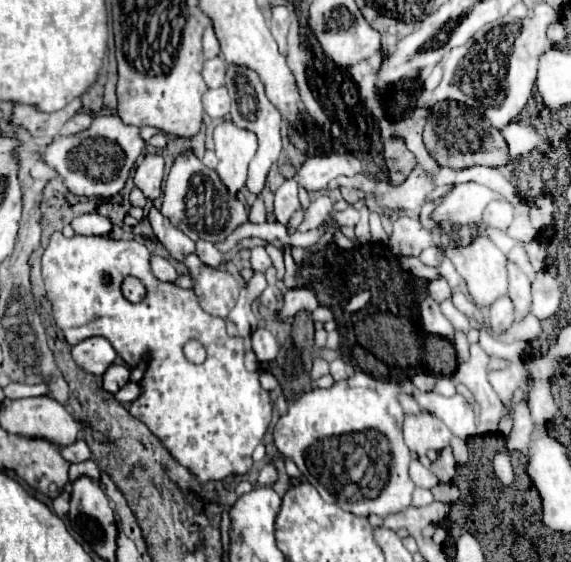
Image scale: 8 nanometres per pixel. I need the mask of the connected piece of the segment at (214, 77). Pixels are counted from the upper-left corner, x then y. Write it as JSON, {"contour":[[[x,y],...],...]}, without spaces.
{"contour":[[[217,56],[213,60],[207,60],[205,62],[205,68],[203,68],[203,78],[205,78],[205,84],[209,88],[219,88],[225,84],[225,70],[227,70],[227,62],[223,56]]]}

